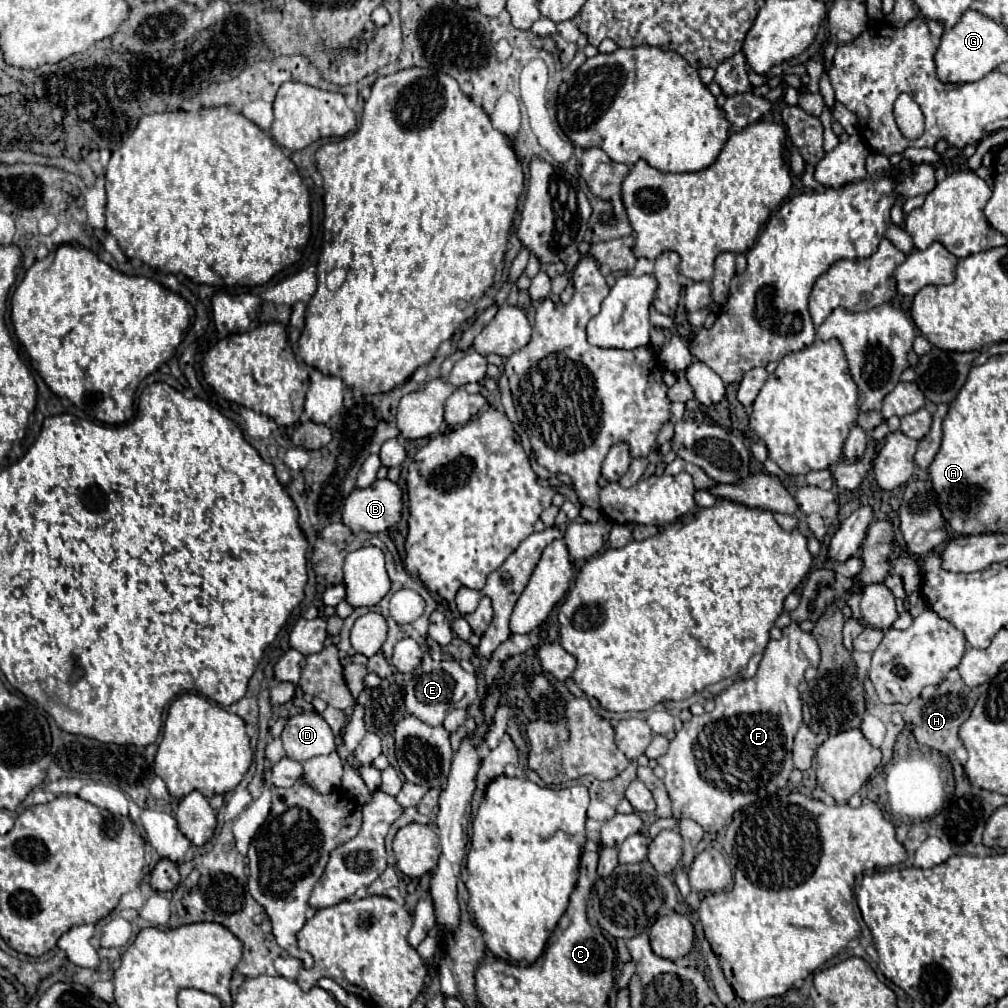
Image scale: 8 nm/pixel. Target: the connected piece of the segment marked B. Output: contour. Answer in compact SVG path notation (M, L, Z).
M376 480L368 488L356 488L346 498L342 520L352 532L378 534L400 522L404 510L402 488L388 480Z

